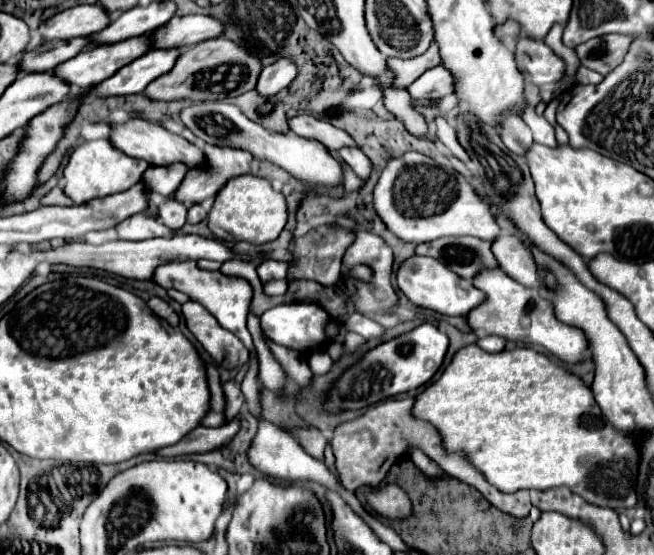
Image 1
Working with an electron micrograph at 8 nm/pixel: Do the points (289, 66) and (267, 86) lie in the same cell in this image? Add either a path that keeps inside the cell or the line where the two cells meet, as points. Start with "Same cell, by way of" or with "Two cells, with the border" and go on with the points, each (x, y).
Same cell, by way of (279, 78)

